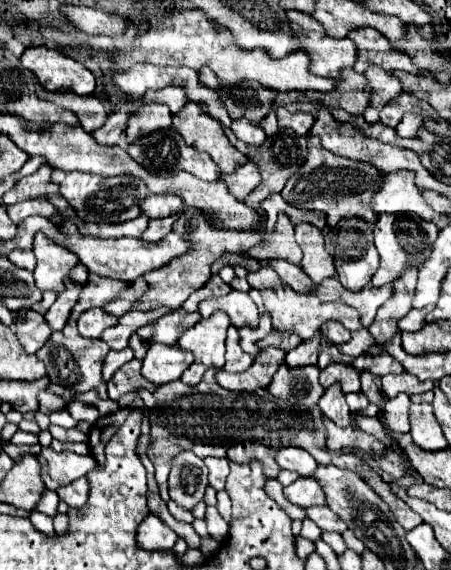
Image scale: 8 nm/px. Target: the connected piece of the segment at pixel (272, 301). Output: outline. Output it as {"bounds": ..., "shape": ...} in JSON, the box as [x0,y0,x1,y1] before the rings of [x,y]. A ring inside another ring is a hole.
{"bounds":[247,267,373,357],"shape":[[[261,267],[259,271],[249,273],[247,281],[249,281],[249,285],[253,289],[261,291],[263,301],[265,301],[265,309],[269,311],[269,315],[273,319],[273,329],[275,331],[279,331],[279,333],[293,333],[293,335],[299,335],[305,341],[305,339],[311,339],[325,321],[333,319],[333,321],[342,323],[352,333],[350,342],[340,347],[343,353],[351,355],[351,357],[358,357],[365,355],[373,345],[373,337],[371,337],[369,329],[362,327],[359,314],[353,307],[345,305],[341,301],[339,303],[321,303],[315,295],[297,295],[269,267]]]}

